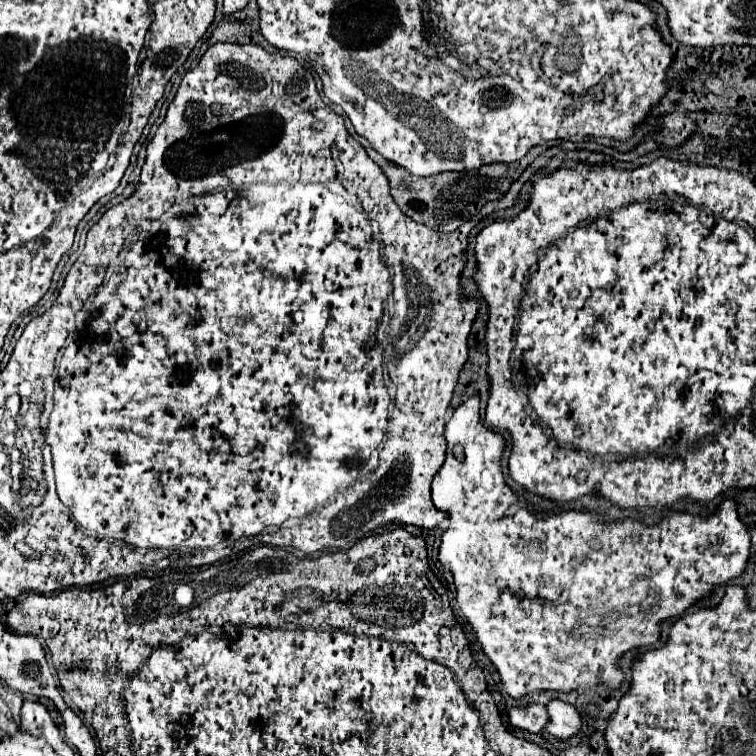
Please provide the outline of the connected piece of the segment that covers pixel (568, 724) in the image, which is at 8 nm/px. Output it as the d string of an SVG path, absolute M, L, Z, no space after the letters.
M555 698L547 704L547 710L549 710L549 720L547 720L547 726L545 730L561 740L567 740L569 736L575 736L581 728L581 716L579 712L575 710L575 706Z

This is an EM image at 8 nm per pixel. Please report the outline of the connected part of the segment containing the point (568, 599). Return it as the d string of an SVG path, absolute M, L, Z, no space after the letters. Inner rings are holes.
M479 396L469 398L467 402L463 402L453 412L449 422L445 424L445 438L447 438L447 460L441 466L441 470L437 472L437 476L433 478L433 484L431 484L433 504L439 510L445 510L451 516L451 524L445 530L443 538L441 538L439 562L447 564L449 570L453 572L455 586L457 586L459 608L461 608L463 616L469 620L469 624L473 626L475 636L477 636L483 652L493 662L493 666L497 668L497 672L501 676L503 690L513 698L521 698L525 694L541 692L541 690L561 690L561 692L583 690L585 686L593 686L597 682L605 682L605 684L617 688L623 682L623 674L617 668L617 658L623 652L655 644L659 640L659 624L657 624L659 620L679 616L693 602L709 596L709 592L717 584L725 584L731 578L737 578L745 570L745 562L749 558L749 534L747 534L745 526L741 524L741 520L737 516L737 504L731 502L731 500L721 502L719 512L715 516L703 518L703 516L689 516L689 514L671 512L667 518L663 518L653 528L649 528L645 524L639 524L639 522L633 522L633 520L603 524L597 514L577 512L577 510L563 512L563 514L557 514L557 516L539 516L539 514L531 512L527 506L523 506L519 502L517 494L505 484L505 480L501 476L501 464L499 464L501 452L505 448L505 440L499 434L491 432L489 428L485 428L481 424L481 420L479 420ZM455 444L459 444L463 448L463 454L465 454L463 460L459 460L453 454L451 448L455 448Z

